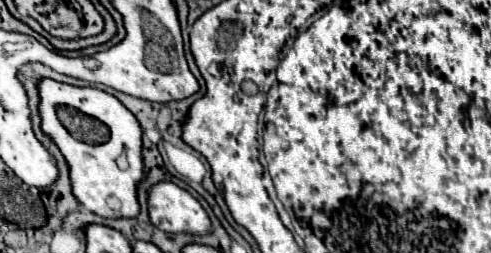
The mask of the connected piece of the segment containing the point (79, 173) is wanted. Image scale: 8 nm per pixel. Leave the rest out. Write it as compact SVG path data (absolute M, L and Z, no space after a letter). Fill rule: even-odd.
M41 80L41 122L43 130L55 140L61 148L65 160L69 162L69 176L75 198L93 214L101 218L135 218L139 214L137 186L145 178L143 170L143 130L139 120L111 94L97 88L77 88L69 84L59 84L55 80ZM63 106L75 106L75 110L83 110L83 114L91 114L91 118L99 118L99 122L107 124L111 130L111 140L103 146L87 146L79 142L63 130L59 122L57 110Z

